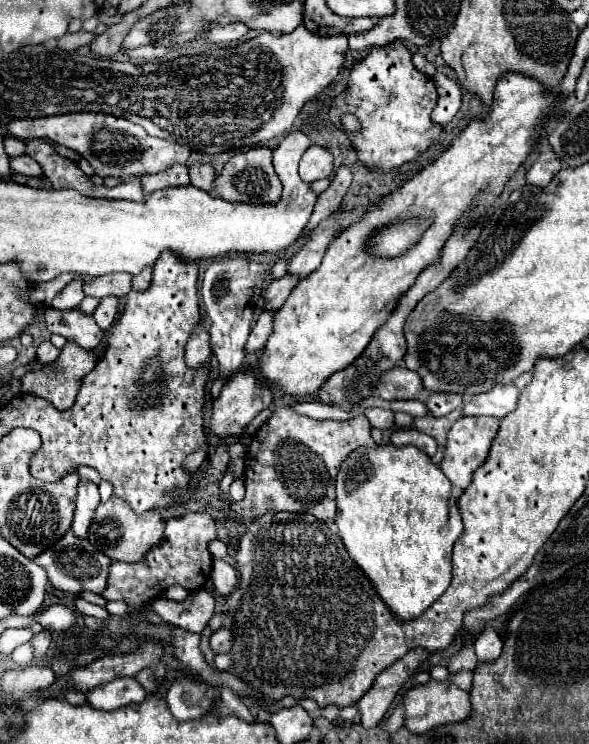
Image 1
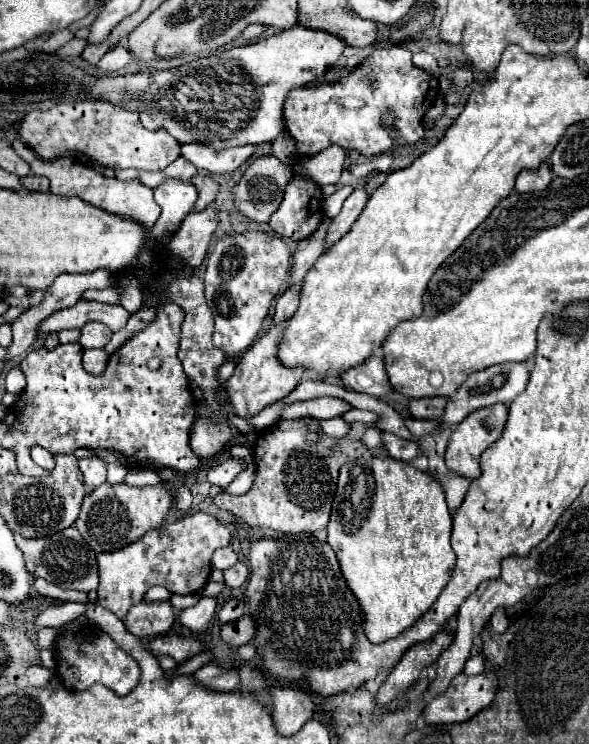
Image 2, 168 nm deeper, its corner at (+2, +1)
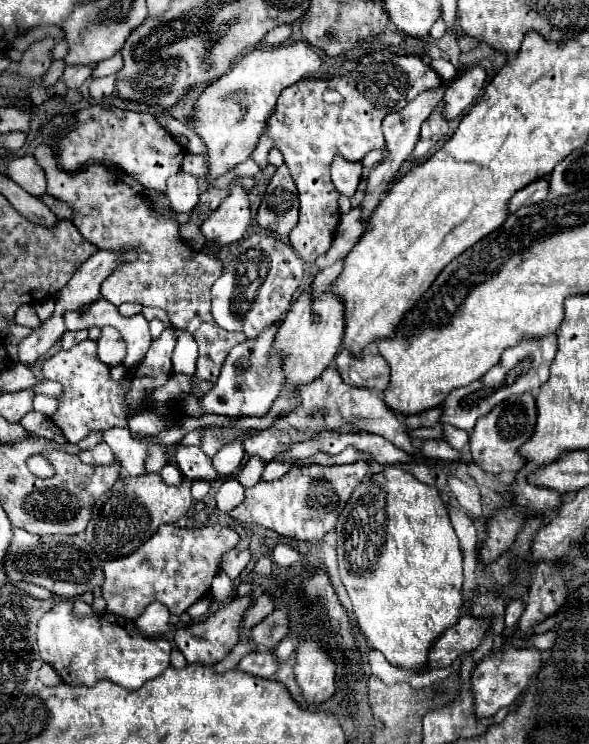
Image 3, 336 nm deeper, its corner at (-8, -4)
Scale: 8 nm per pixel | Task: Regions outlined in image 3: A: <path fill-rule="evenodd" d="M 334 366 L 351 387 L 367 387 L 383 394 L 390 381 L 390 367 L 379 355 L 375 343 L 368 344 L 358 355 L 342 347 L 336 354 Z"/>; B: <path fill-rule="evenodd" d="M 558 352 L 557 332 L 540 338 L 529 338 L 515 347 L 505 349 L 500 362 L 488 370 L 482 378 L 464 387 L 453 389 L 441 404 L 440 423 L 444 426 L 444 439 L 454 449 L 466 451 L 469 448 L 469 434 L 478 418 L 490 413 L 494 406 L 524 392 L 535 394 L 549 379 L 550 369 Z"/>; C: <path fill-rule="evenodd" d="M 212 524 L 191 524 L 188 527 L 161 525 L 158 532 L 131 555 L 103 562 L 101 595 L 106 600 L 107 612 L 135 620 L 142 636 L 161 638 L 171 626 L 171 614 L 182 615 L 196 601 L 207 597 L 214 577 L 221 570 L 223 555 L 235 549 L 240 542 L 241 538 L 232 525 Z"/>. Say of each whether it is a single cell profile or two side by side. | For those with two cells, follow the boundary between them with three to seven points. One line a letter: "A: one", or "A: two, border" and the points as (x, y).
A: one
B: two, border (443, 424), (446, 423), (463, 429), (468, 434)
C: two, border (170, 614), (163, 604), (155, 601), (151, 602), (135, 620)

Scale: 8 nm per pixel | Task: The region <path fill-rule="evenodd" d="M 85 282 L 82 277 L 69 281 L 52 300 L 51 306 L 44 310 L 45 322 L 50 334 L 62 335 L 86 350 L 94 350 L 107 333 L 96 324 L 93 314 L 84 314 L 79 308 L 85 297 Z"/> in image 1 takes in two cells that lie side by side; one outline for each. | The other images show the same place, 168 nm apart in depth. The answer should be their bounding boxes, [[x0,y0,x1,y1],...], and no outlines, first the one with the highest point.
[[52,277,86,310],[44,306,107,350]]

